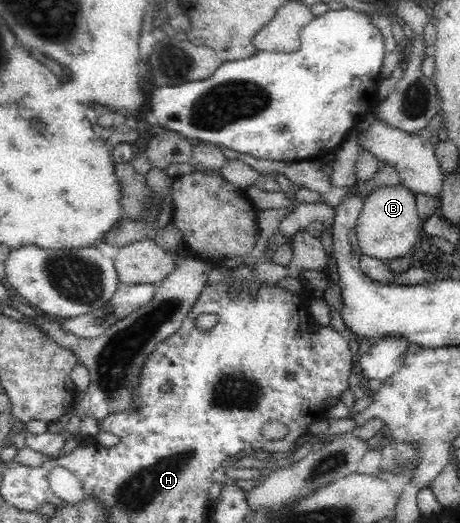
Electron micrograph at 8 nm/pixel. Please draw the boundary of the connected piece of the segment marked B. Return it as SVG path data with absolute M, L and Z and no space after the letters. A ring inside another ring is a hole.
M401 186L376 188L375 192L366 198L355 228L355 237L362 255L387 263L389 260L405 258L412 254L421 228L414 195L406 187Z

